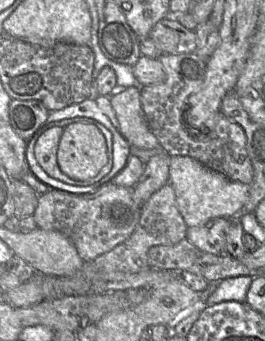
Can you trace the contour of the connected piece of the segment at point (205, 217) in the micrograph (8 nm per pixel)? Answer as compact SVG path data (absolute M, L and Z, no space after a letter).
M171 156L169 181L174 189L176 205L187 227L205 225L215 218L234 218L249 197L248 185L233 181L189 156Z

